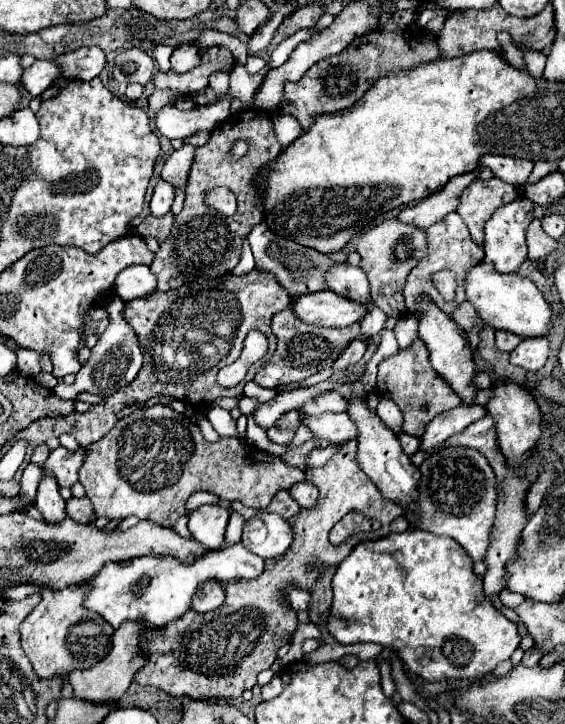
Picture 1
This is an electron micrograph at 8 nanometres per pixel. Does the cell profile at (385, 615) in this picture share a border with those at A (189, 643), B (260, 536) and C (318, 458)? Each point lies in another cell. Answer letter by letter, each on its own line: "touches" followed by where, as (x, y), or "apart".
A: touches (379, 538)
B: apart
C: apart

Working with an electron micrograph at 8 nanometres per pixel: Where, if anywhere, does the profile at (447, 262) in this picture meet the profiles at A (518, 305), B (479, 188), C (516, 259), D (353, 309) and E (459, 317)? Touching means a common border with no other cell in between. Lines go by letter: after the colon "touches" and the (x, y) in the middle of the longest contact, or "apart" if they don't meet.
A: touches (465, 276)
B: touches (467, 229)
C: touches (484, 252)
D: apart
E: touches (457, 306)

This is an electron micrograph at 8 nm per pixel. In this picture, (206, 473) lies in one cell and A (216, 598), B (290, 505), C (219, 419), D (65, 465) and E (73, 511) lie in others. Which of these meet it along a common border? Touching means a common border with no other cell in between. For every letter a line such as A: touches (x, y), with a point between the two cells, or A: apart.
A: apart
B: touches (273, 496)
C: touches (229, 436)
D: touches (82, 463)
E: touches (90, 502)

